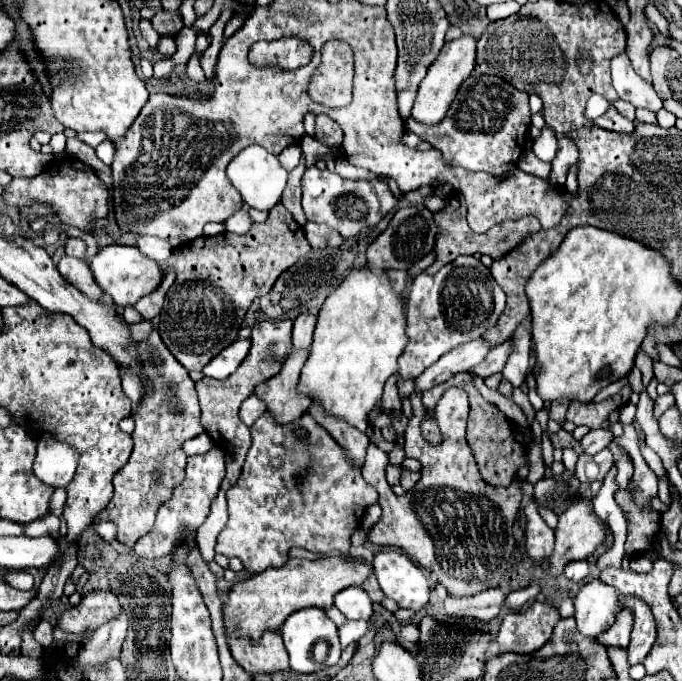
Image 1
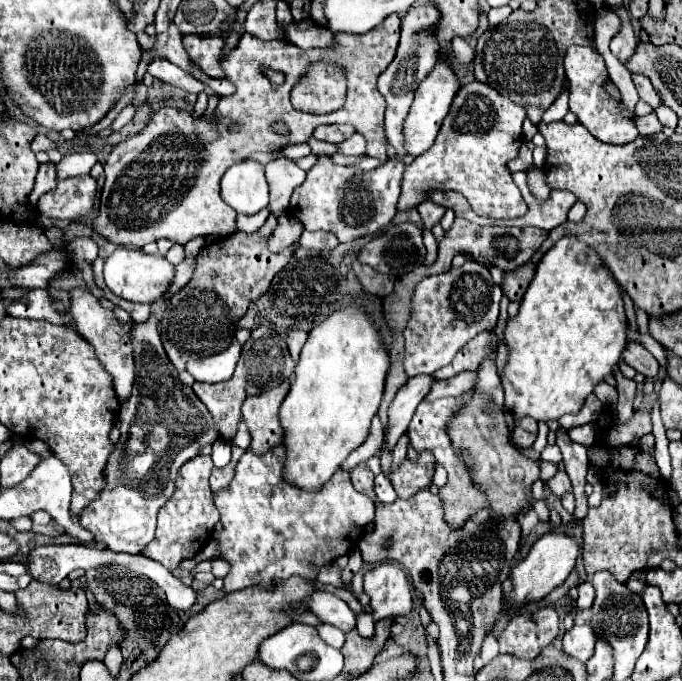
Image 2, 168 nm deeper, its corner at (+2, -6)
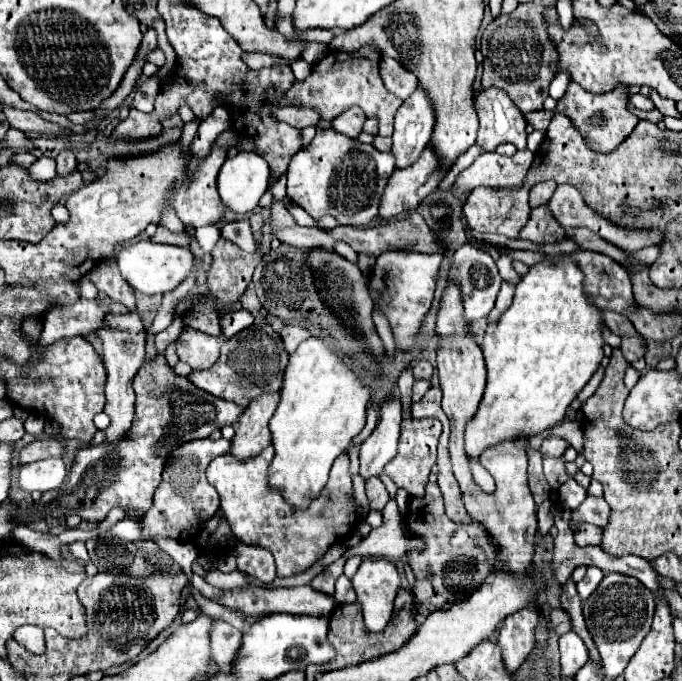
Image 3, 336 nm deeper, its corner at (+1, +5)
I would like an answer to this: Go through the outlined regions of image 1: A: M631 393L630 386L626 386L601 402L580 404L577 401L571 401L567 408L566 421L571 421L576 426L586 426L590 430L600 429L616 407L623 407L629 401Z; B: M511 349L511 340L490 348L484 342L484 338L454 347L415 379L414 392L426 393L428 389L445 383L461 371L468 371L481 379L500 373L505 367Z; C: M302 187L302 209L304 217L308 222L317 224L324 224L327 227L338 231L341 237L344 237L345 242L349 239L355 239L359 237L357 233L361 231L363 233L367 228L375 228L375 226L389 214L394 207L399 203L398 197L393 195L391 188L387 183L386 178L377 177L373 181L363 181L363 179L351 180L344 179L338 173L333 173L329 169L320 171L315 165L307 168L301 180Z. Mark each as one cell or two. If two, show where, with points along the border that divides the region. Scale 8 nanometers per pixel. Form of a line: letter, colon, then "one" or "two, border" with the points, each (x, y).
A: one
B: two, border (490, 348), (482, 359), (468, 371)
C: one

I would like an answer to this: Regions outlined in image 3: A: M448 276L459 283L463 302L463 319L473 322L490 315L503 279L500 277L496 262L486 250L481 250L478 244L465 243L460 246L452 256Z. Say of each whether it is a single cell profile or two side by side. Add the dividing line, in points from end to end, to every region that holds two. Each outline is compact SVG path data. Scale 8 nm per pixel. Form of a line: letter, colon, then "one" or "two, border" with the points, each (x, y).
A: one

